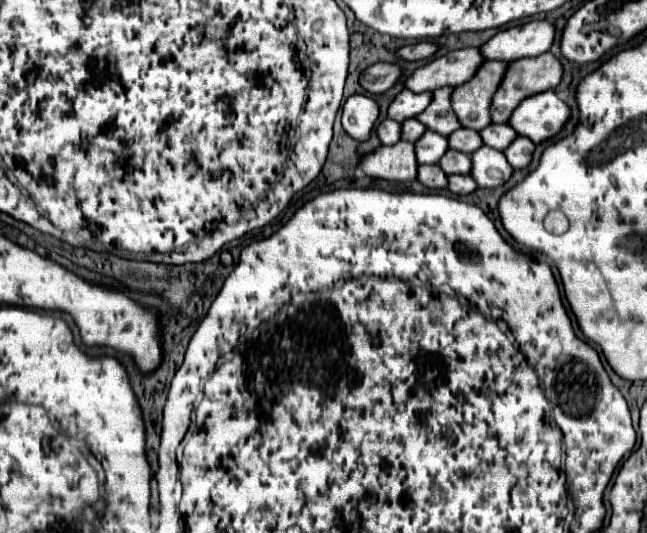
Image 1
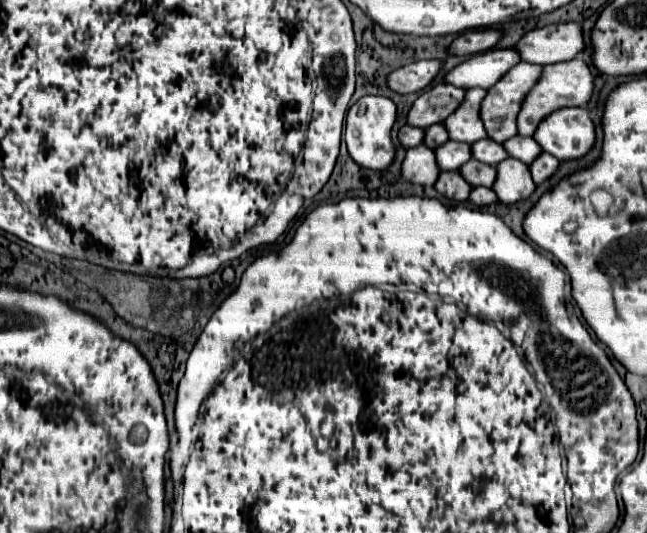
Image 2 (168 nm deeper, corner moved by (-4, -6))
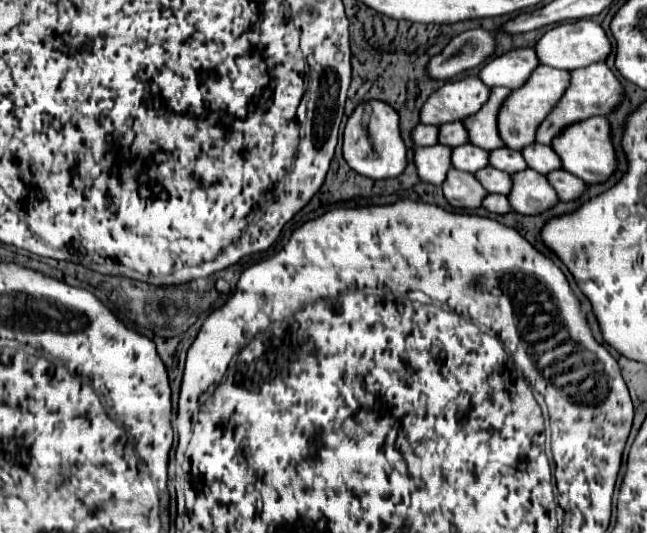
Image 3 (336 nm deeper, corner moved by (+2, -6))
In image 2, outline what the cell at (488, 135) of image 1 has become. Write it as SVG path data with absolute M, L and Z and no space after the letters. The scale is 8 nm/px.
M515 135L513 139L507 139L503 143L505 151L509 153L509 157L515 157L523 163L529 163L529 159L535 159L539 153L541 153L541 147L535 143L533 137L521 137L521 135Z

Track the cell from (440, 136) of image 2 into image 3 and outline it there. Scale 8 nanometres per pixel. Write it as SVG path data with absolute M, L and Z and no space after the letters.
M445 123L439 133L439 143L449 147L459 147L469 143L469 133L463 123Z

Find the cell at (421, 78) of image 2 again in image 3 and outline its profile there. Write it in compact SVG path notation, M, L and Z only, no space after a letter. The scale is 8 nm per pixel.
M471 29L451 39L451 43L431 59L429 73L437 79L449 79L467 69L479 67L495 53L495 37L485 29Z

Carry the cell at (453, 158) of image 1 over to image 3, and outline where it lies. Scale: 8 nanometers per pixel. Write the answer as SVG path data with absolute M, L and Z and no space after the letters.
M485 167L483 171L479 171L479 177L477 177L483 187L489 191L489 193L501 193L501 195L509 195L511 193L511 187L513 187L513 179L511 175L495 169L495 167Z

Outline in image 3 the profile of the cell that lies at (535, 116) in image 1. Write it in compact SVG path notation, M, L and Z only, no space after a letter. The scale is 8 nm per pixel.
M591 117L587 121L579 121L567 127L567 131L563 131L551 147L561 155L565 171L571 171L573 175L591 185L607 183L609 177L617 171L617 155L611 139L611 123L605 117Z

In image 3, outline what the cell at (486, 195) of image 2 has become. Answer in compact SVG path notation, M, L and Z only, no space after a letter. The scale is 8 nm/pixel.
M487 195L487 201L483 201L483 207L487 211L499 213L499 215L505 215L505 213L513 211L513 207L511 207L511 203L505 195Z

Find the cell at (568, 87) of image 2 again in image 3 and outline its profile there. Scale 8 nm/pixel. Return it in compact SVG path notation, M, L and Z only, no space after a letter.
M595 63L591 67L583 67L579 71L571 71L571 87L565 91L561 103L555 105L551 115L543 121L543 125L537 131L537 143L551 145L555 137L561 135L561 131L573 123L579 123L589 117L605 117L611 111L615 111L625 99L625 87L617 79L615 71L609 69L605 63Z

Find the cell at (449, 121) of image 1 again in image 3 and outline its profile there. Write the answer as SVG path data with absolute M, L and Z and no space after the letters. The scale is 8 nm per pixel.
M495 87L495 95L491 95L487 105L483 105L483 111L479 111L479 115L473 115L471 119L465 119L467 131L471 131L471 143L483 147L485 151L495 151L499 147L505 147L503 139L499 137L497 115L509 95L511 89Z

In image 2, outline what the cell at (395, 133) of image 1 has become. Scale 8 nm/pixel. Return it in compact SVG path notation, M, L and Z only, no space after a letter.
M403 125L399 129L399 143L405 147L405 149L411 149L411 147L417 147L423 139L423 129L419 127L411 127L411 125Z

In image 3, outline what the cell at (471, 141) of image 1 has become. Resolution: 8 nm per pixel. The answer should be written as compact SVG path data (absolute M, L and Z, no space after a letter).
M503 147L499 151L491 151L491 167L513 175L513 173L525 171L527 163L525 163L521 151L511 151L509 147Z

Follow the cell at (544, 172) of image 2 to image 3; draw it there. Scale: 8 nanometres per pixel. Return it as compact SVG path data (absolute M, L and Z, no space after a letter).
M563 169L549 173L547 179L549 179L549 183L555 187L555 191L559 193L559 197L561 197L563 201L575 201L575 199L579 199L579 197L585 193L585 189L587 189L587 183L585 183L585 181L581 181L579 177L571 175L571 173L563 171Z

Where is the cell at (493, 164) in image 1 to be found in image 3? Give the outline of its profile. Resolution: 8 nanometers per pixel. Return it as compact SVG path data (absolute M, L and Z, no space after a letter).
M529 169L511 177L515 177L515 187L509 199L517 213L541 215L559 203L559 197L545 175Z

